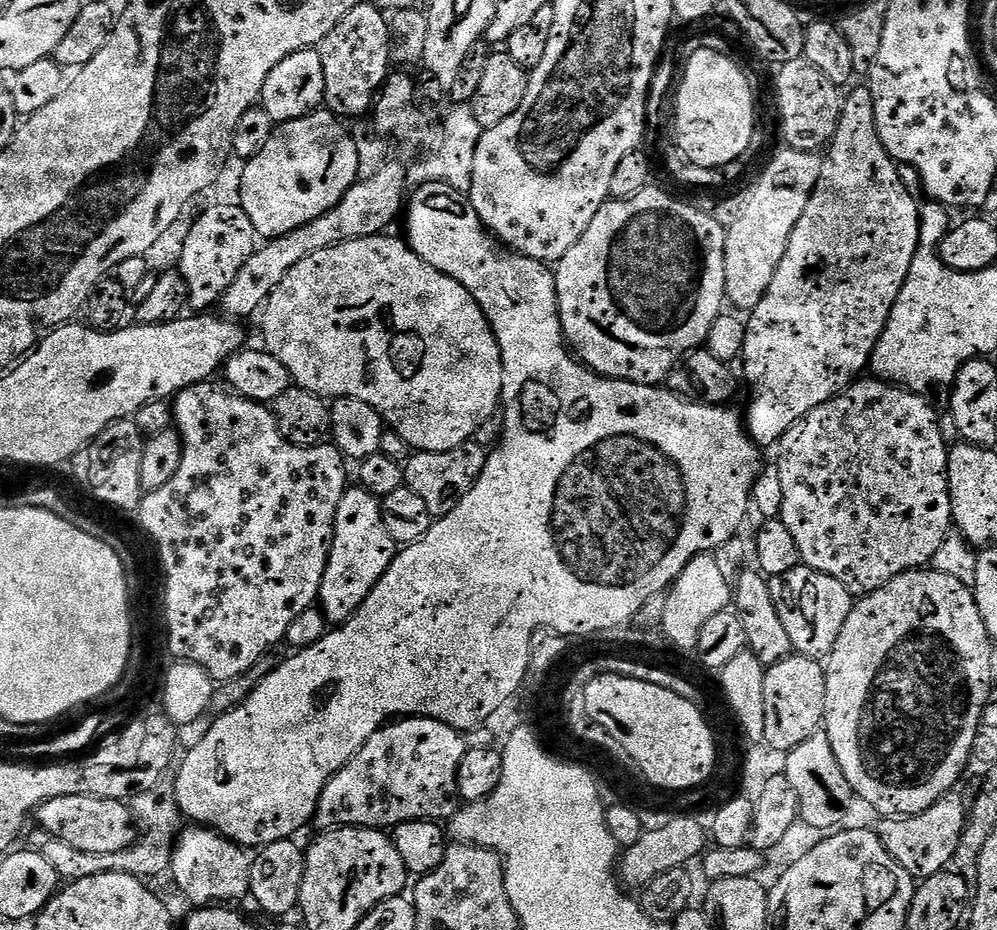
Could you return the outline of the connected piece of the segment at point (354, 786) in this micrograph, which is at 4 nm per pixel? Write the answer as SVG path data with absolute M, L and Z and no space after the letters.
M400 718L385 724L368 739L362 750L358 750L358 754L354 754L354 758L350 758L350 762L346 762L346 766L342 766L342 770L333 774L330 782L326 782L326 790L322 790L322 798L318 798L315 827L320 830L353 826L391 830L411 820L451 820L458 807L458 766L469 750L464 740L465 737L455 728L437 720Z

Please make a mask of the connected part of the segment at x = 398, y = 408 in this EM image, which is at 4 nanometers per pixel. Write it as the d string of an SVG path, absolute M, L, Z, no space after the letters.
M381 234L370 238L358 238L350 242L342 242L330 246L330 250L318 250L318 254L310 254L298 262L282 278L282 282L270 294L264 303L262 317L264 316L264 344L263 347L292 376L292 384L313 392L315 396L325 398L339 398L349 396L366 402L366 406L374 406L378 414L384 419L385 425L396 432L412 449L417 452L441 452L454 450L458 446L469 443L472 436L492 415L497 415L502 404L502 358L500 347L488 319L482 314L478 302L454 278L434 270L417 252L412 251L403 239L395 240L392 234Z

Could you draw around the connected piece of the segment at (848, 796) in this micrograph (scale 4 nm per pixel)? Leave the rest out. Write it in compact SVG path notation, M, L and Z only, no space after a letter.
M822 730L816 732L810 738L806 738L802 746L794 746L794 750L787 752L783 760L782 774L788 779L790 786L794 786L794 795L798 798L799 819L803 823L805 820L812 828L839 829L848 816L848 807L851 806L852 800L854 801L854 793L850 782L846 782L846 774L842 774L842 766L838 766L838 758L834 758L834 746L830 746L830 738L827 734Z

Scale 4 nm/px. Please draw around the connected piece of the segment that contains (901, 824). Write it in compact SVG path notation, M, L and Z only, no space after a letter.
M956 790L946 793L942 798L938 798L938 802L934 802L934 806L922 810L922 814L884 818L879 821L880 825L875 825L874 831L879 836L884 849L890 854L890 858L894 858L894 862L898 862L898 866L902 866L902 870L906 870L917 881L925 880L934 874L945 871L951 865L954 850L958 850L958 842L962 838L962 830L964 823L968 820L969 810L966 800L964 804L963 798L958 793L959 791Z

